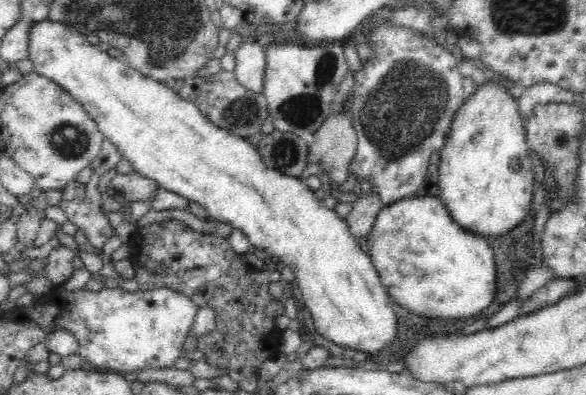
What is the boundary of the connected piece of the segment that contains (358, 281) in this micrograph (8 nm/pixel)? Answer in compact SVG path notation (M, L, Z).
M47 18L32 22L28 37L27 58L31 61L32 71L54 81L80 103L139 175L167 191L199 203L214 222L241 229L253 250L264 250L268 259L277 256L293 270L295 282L305 299L306 313L324 337L347 348L369 353L383 349L394 339L396 307L383 288L371 257L365 255L358 241L351 238L346 220L317 200L303 179L267 167L254 140L237 137L214 126L194 103L181 99L176 89L141 75L123 58L100 51L79 31Z

